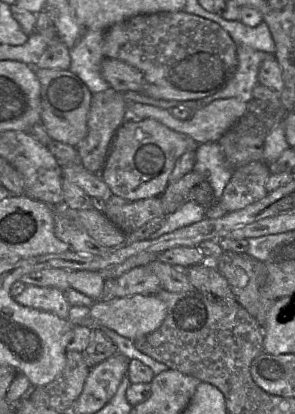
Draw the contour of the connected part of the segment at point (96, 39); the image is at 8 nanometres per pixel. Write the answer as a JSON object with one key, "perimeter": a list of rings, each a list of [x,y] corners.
{"perimeter":[[[84,31],[76,45],[70,49],[69,70],[79,77],[91,94],[109,89],[109,84],[101,74],[104,31]]]}

